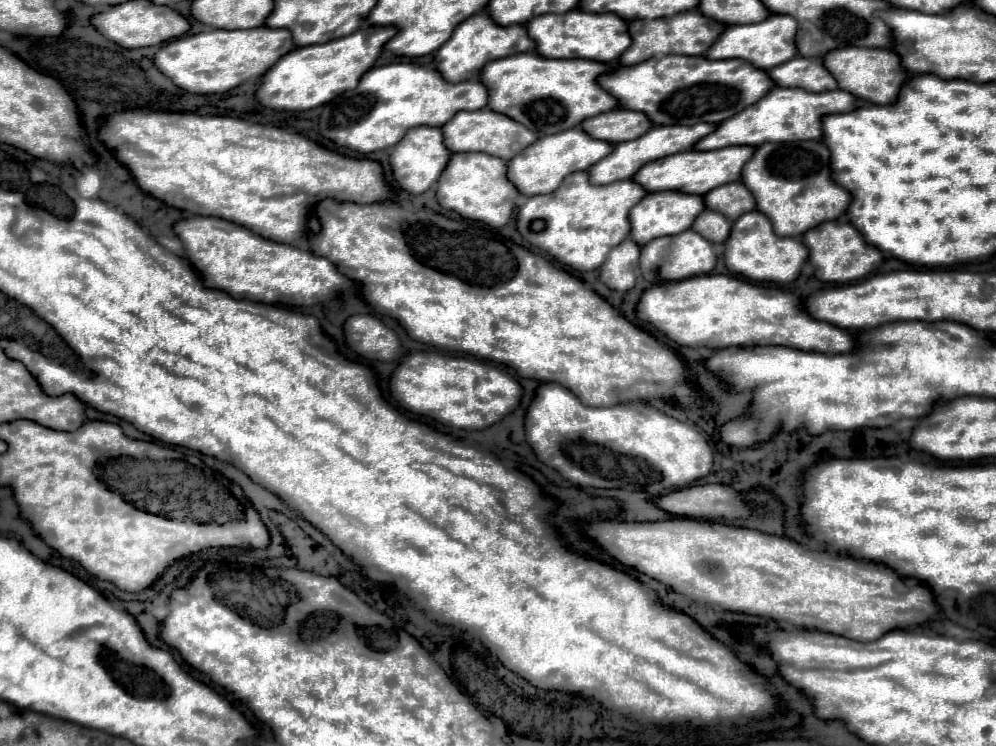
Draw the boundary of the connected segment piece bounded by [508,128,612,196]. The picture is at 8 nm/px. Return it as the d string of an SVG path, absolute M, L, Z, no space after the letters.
M582 128L566 130L562 134L550 134L546 138L538 138L538 142L534 142L508 162L508 178L524 196L550 194L562 184L568 174L586 170L586 166L594 166L594 162L598 162L598 158L602 158L602 154L610 150L610 146L610 142L598 142L596 138L590 138L590 134L586 134L586 130Z

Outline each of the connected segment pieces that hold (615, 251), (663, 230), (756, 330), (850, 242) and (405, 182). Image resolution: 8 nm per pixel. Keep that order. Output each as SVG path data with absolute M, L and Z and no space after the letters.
M628 238L610 250L606 262L600 268L600 280L618 292L628 292L636 284L634 270L638 268L640 246Z
M662 190L662 192L654 192L654 194L646 194L630 212L630 226L632 226L632 238L644 246L646 242L660 238L662 234L680 234L682 230L688 230L694 224L694 218L698 218L698 214L702 214L702 210L706 210L706 206L702 206L702 198L698 194L682 194L682 192L674 192L674 190Z
M706 274L648 288L636 308L638 318L652 322L666 332L670 340L690 348L722 346L790 346L798 350L818 350L828 354L846 354L854 346L850 330L814 322L798 310L800 296L794 292L764 288L732 274Z
M832 220L824 222L804 234L804 244L810 250L810 262L816 266L816 276L830 284L850 284L866 278L882 264L882 252L874 250L874 246L866 244L862 234L850 226L848 220Z
M420 126L408 130L406 136L394 146L394 152L390 154L394 178L402 186L402 190L410 194L422 194L432 184L436 184L438 174L442 174L442 166L446 166L446 158L450 158L450 150L442 146L442 134L438 134L438 128L432 126Z

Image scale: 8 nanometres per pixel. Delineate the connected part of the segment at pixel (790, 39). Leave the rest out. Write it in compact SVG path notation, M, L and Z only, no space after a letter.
M772 14L768 20L758 22L758 24L736 24L736 26L726 28L726 32L708 50L706 58L712 58L712 60L742 58L762 70L770 70L796 56L796 46L794 46L796 30L798 30L798 24L794 22L794 18L780 16L780 14Z

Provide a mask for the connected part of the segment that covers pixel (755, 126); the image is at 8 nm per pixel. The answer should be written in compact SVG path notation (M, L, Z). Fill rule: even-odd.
M776 86L754 106L748 106L746 110L718 124L716 132L708 134L696 144L696 150L718 150L734 144L762 146L762 142L796 142L802 138L822 140L822 118L826 114L838 114L838 112L850 112L850 110L856 110L856 98L844 90L812 94L802 88Z

